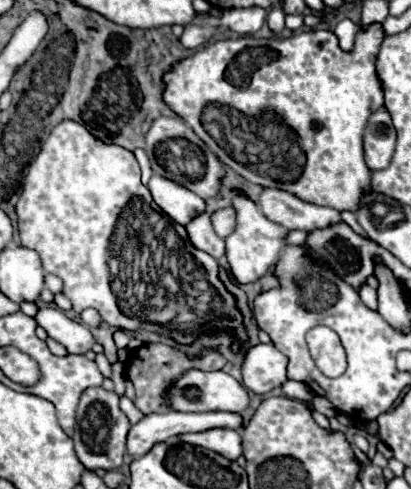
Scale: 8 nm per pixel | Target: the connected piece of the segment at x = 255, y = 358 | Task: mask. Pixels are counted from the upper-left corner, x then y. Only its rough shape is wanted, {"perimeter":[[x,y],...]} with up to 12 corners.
{"perimeter":[[272,344],[252,346],[244,386],[266,394],[286,382],[288,358]]}

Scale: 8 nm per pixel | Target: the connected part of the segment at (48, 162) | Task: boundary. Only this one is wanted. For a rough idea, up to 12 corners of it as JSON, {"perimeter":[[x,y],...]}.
{"perimeter":[[64,120],[16,204],[20,242],[80,314],[120,312],[110,236],[152,196],[132,152]]}

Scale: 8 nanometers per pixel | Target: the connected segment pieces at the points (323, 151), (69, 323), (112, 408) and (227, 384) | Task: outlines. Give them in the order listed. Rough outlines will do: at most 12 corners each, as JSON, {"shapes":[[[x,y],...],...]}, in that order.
{"shapes":[[[382,26],[220,40],[162,98],[248,182],[358,212]],[[42,306],[36,322],[68,354],[94,344],[84,324],[60,308]],[[86,388],[74,450],[86,470],[116,470],[130,422],[116,392]],[[190,370],[168,390],[172,410],[242,412],[248,390],[230,374]]]}

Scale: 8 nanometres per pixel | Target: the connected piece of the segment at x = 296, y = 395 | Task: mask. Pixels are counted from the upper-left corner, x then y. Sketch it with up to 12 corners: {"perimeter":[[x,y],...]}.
{"perimeter":[[288,380],[282,394],[294,400],[310,402],[314,394],[306,384]]}

